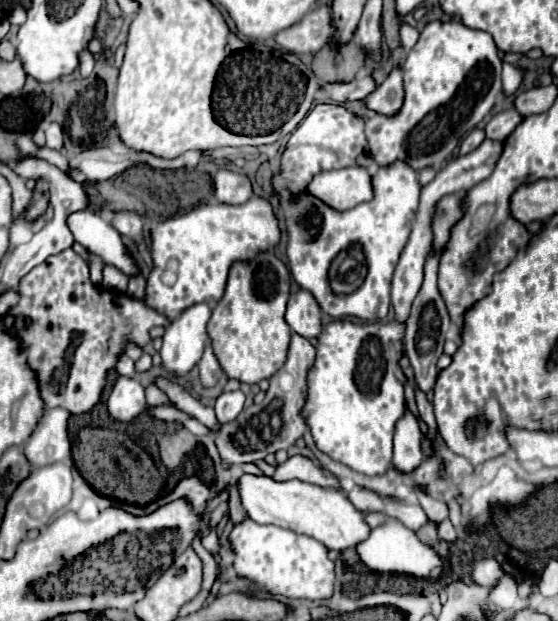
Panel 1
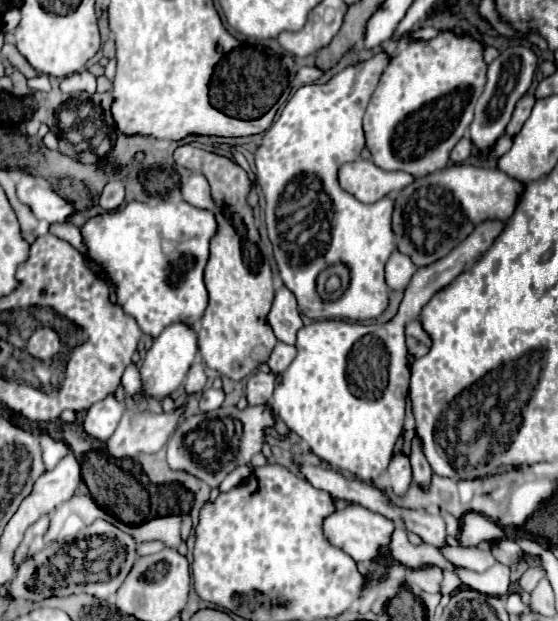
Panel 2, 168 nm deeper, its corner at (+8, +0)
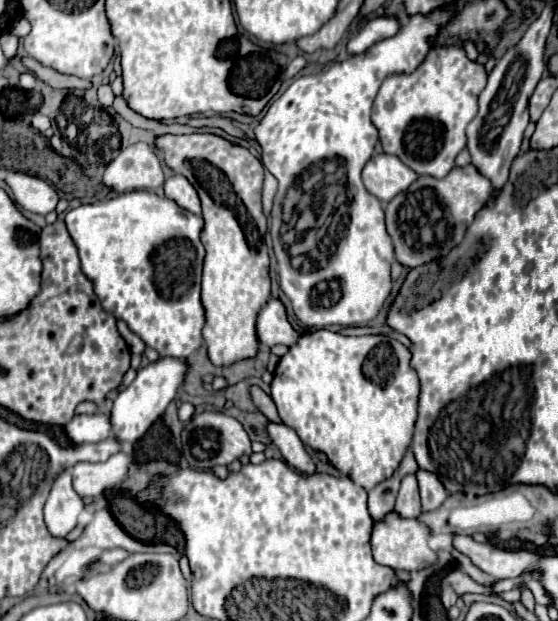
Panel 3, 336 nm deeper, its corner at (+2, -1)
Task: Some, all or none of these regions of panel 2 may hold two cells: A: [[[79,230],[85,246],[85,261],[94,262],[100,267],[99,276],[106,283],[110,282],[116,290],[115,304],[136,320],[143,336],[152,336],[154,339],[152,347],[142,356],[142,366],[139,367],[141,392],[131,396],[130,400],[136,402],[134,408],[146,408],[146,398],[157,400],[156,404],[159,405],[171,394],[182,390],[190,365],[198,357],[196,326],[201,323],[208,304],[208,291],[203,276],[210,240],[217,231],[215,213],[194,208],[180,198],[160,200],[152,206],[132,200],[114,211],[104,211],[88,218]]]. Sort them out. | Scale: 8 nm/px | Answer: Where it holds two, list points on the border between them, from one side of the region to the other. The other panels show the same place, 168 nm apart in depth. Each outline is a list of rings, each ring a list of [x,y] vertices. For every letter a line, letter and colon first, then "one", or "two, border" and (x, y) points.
A: two, border (195, 328), (178, 321), (168, 325), (154, 339)

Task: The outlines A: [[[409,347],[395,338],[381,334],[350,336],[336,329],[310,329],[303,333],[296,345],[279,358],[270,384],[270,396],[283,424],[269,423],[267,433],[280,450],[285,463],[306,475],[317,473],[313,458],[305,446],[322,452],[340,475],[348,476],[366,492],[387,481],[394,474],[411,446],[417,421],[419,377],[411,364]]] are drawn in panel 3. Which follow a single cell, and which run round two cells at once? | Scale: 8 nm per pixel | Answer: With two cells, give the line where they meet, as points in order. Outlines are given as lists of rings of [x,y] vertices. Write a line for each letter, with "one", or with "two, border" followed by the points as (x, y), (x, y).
A: two, border (282, 424), (289, 426), (304, 446)

